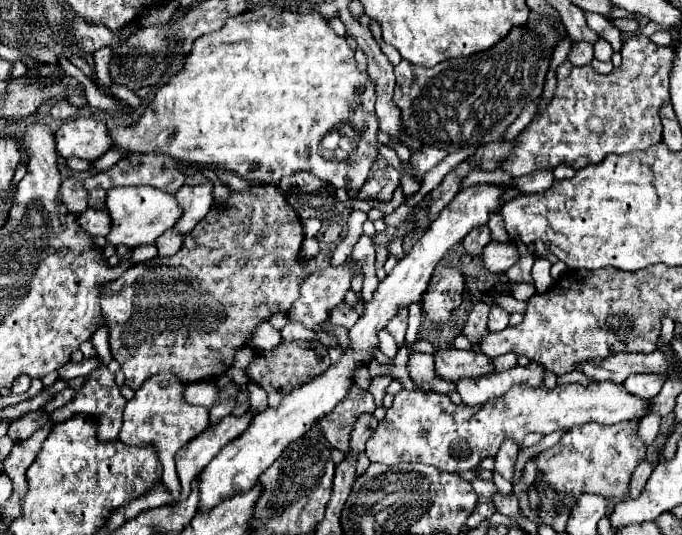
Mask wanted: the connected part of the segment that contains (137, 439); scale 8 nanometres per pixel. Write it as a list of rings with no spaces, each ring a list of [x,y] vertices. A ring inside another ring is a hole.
[[[164,371],[158,375],[152,375],[142,383],[142,387],[136,391],[136,395],[126,403],[124,409],[124,425],[120,429],[120,441],[126,445],[148,445],[152,443],[158,451],[158,459],[162,463],[162,483],[172,495],[176,497],[180,493],[180,481],[174,467],[174,455],[178,449],[182,449],[186,443],[190,443],[194,437],[198,437],[208,425],[208,409],[206,407],[194,407],[182,399],[188,383],[182,383],[176,379],[174,373]]]

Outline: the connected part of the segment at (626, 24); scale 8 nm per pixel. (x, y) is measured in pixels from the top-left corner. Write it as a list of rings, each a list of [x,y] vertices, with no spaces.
[[[614,19],[612,21],[624,35],[636,35],[638,33],[638,21],[634,21],[634,19]]]

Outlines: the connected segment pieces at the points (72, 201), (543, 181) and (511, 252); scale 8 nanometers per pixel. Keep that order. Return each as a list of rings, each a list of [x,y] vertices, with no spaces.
[[[66,179],[60,187],[60,203],[64,203],[68,207],[70,213],[78,213],[78,211],[86,211],[86,189],[82,187],[80,179]]]
[[[536,171],[518,179],[512,179],[512,185],[516,185],[522,193],[542,193],[548,191],[554,183],[554,173],[550,171]]]
[[[490,241],[482,253],[484,267],[492,273],[504,273],[518,261],[518,247],[514,243]]]

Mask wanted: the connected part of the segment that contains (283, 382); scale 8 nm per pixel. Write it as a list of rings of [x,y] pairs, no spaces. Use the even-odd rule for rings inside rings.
[[[282,341],[272,351],[256,351],[252,357],[252,363],[246,369],[246,375],[250,381],[254,381],[258,387],[262,387],[268,393],[270,407],[278,407],[278,403],[288,395],[294,387],[300,387],[302,383],[308,383],[310,379],[322,375],[330,367],[328,349],[318,341]]]

